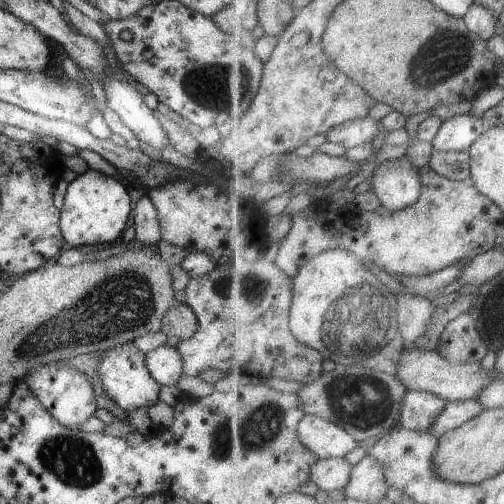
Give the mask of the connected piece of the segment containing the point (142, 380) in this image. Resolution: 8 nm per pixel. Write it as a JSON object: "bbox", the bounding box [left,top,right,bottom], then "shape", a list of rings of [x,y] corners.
{"bbox":[94,343,161,413],"shape":[[[125,343],[108,350],[94,369],[102,380],[102,388],[104,388],[106,396],[126,413],[136,410],[136,408],[142,408],[142,406],[150,409],[150,406],[159,402],[158,394],[160,394],[161,387],[148,373],[145,358],[146,353],[138,350],[133,343]]]}

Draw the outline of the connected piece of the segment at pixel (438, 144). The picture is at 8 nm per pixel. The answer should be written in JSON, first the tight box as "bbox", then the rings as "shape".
{"bbox":[433,114,486,151],"shape":[[[474,114],[456,115],[445,121],[433,144],[440,151],[467,151],[486,133],[484,117]]]}

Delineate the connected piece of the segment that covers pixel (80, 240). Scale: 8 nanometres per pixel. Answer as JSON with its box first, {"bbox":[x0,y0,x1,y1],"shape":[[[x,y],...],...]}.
{"bbox":[59,169,131,247],"shape":[[[89,169],[70,182],[60,209],[59,228],[67,247],[114,244],[131,224],[131,204],[128,187],[120,180]]]}

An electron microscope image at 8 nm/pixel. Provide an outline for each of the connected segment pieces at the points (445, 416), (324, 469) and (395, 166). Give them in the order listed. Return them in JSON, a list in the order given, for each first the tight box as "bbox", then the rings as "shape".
[{"bbox":[432,398,488,438],"shape":[[[478,398],[466,401],[460,400],[460,402],[448,401],[448,406],[438,416],[438,420],[432,428],[432,433],[441,438],[444,434],[448,434],[448,432],[460,428],[466,422],[477,418],[480,414],[484,414],[486,410],[488,410],[486,404],[482,404]]]},{"bbox":[311,457,355,491],"shape":[[[334,457],[321,459],[312,468],[311,480],[319,489],[328,491],[345,490],[352,482],[355,466],[348,462],[348,458]]]},{"bbox":[369,153,422,210],"shape":[[[411,153],[380,164],[369,182],[390,210],[410,208],[422,198],[422,172]]]}]

